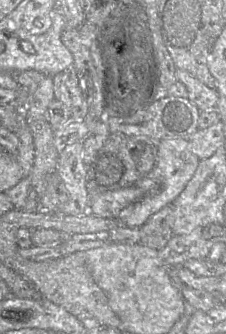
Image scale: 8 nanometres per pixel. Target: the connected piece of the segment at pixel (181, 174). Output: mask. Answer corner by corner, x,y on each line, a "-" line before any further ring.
167,138
157,142
156,161
153,169
139,179
134,186
141,191
140,199
123,208
117,220
130,228
140,228
150,216
171,204
192,179
200,159
190,150
184,138

